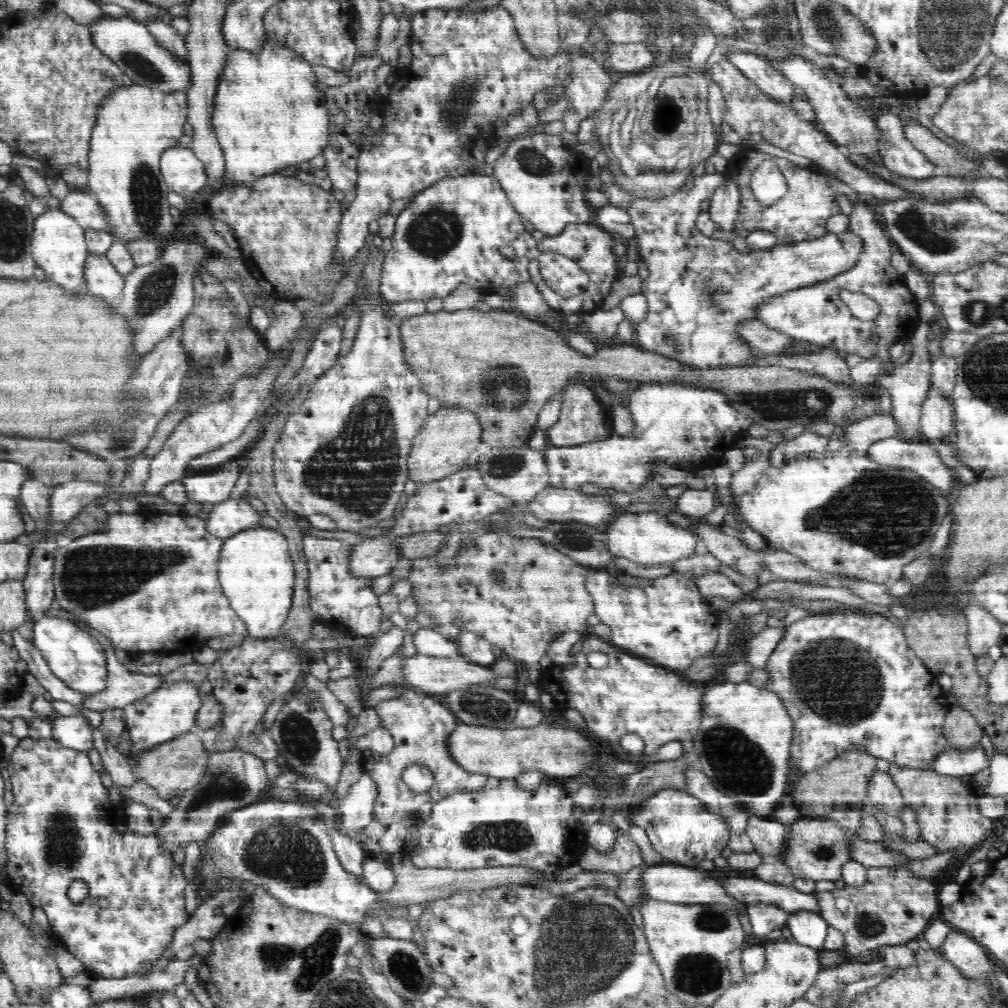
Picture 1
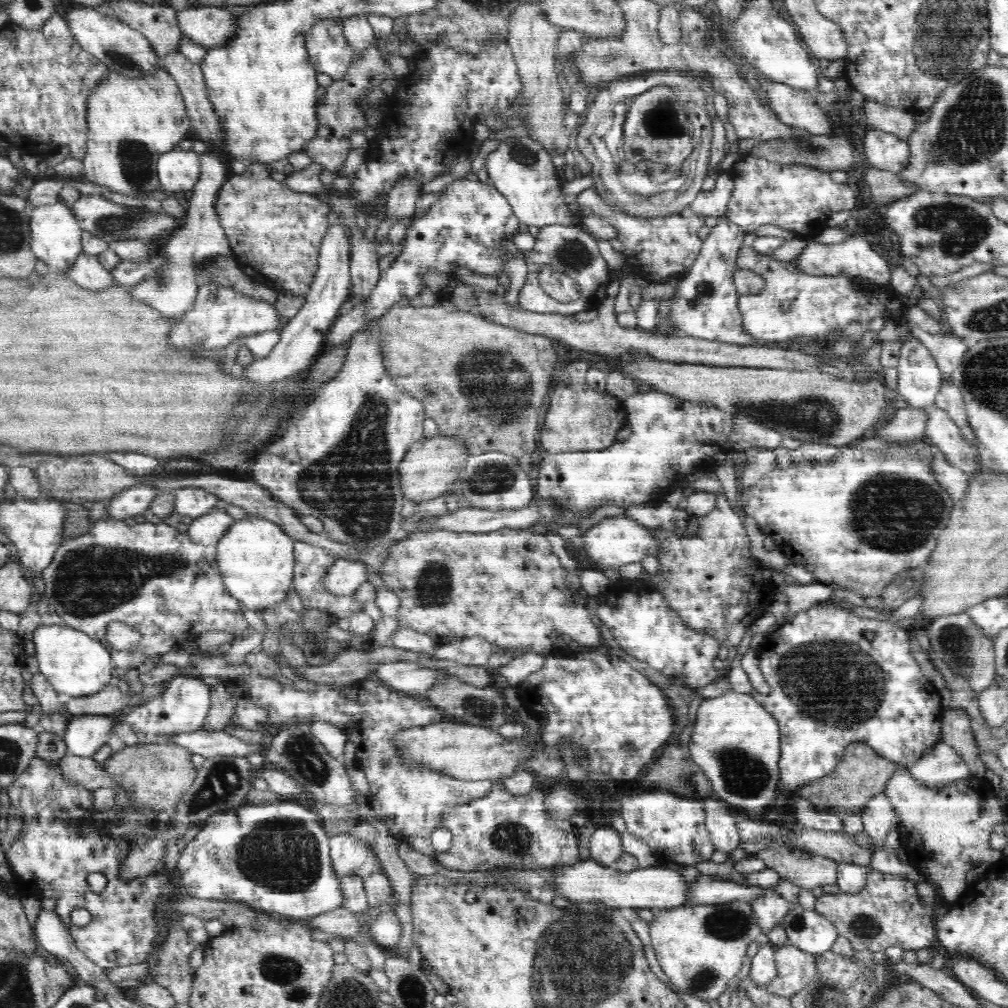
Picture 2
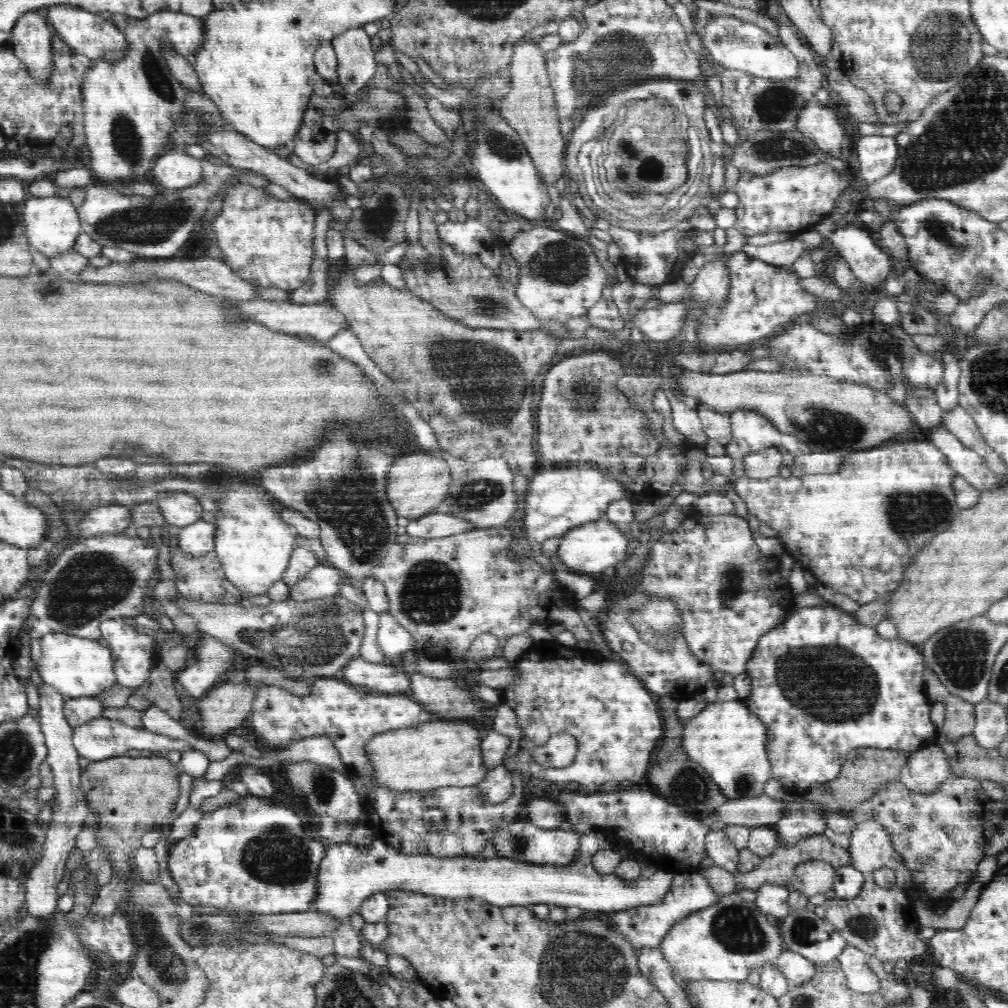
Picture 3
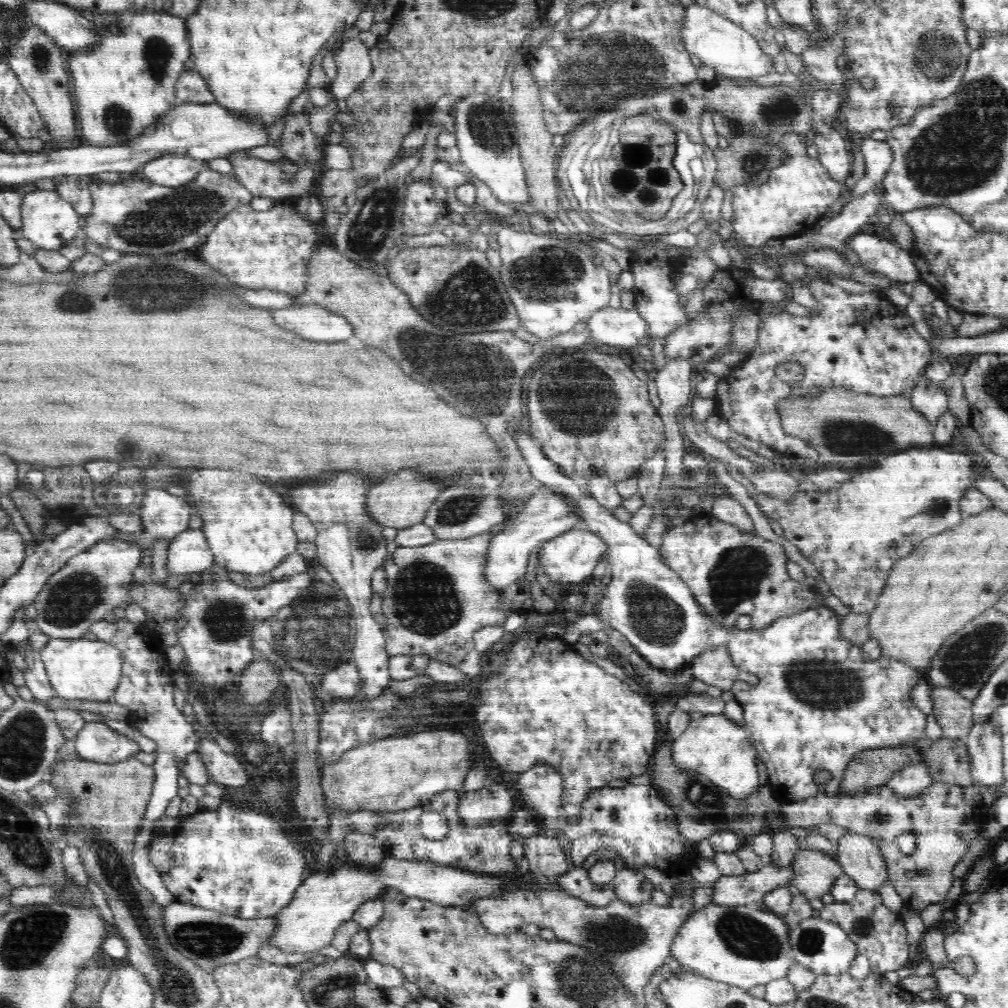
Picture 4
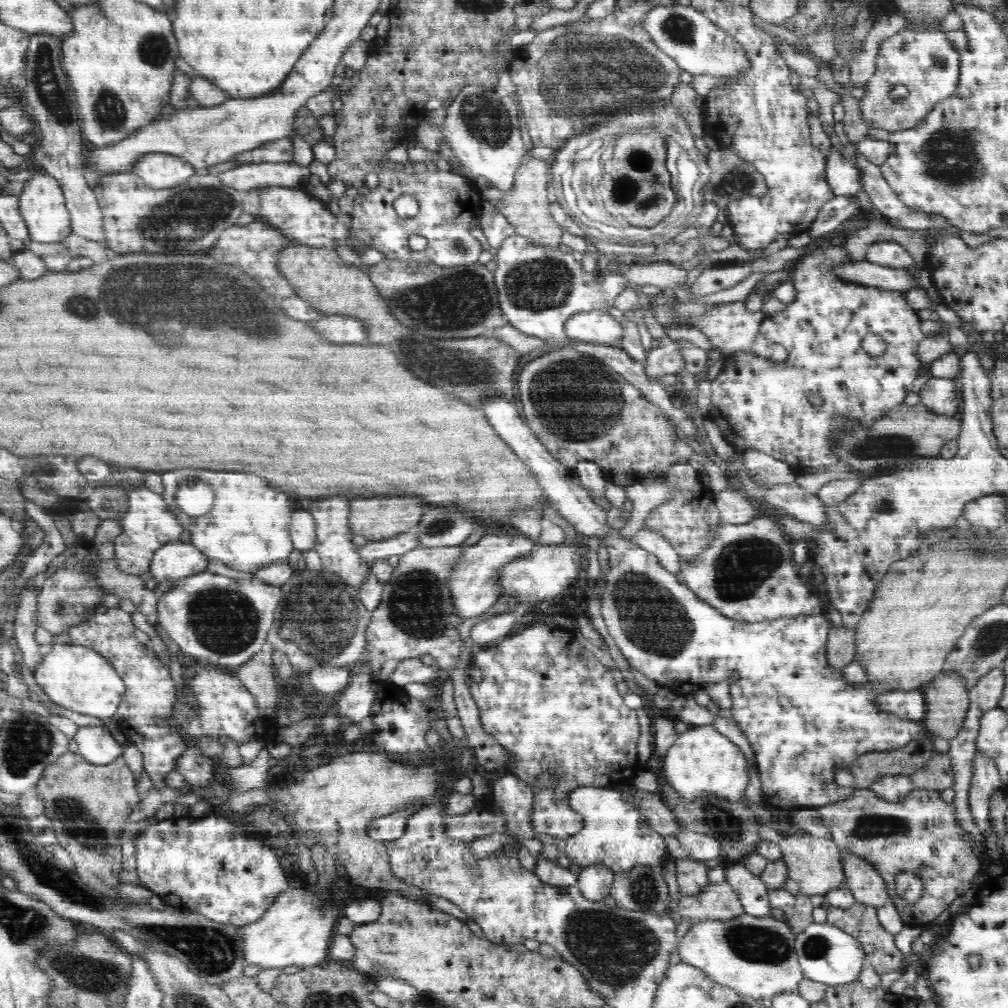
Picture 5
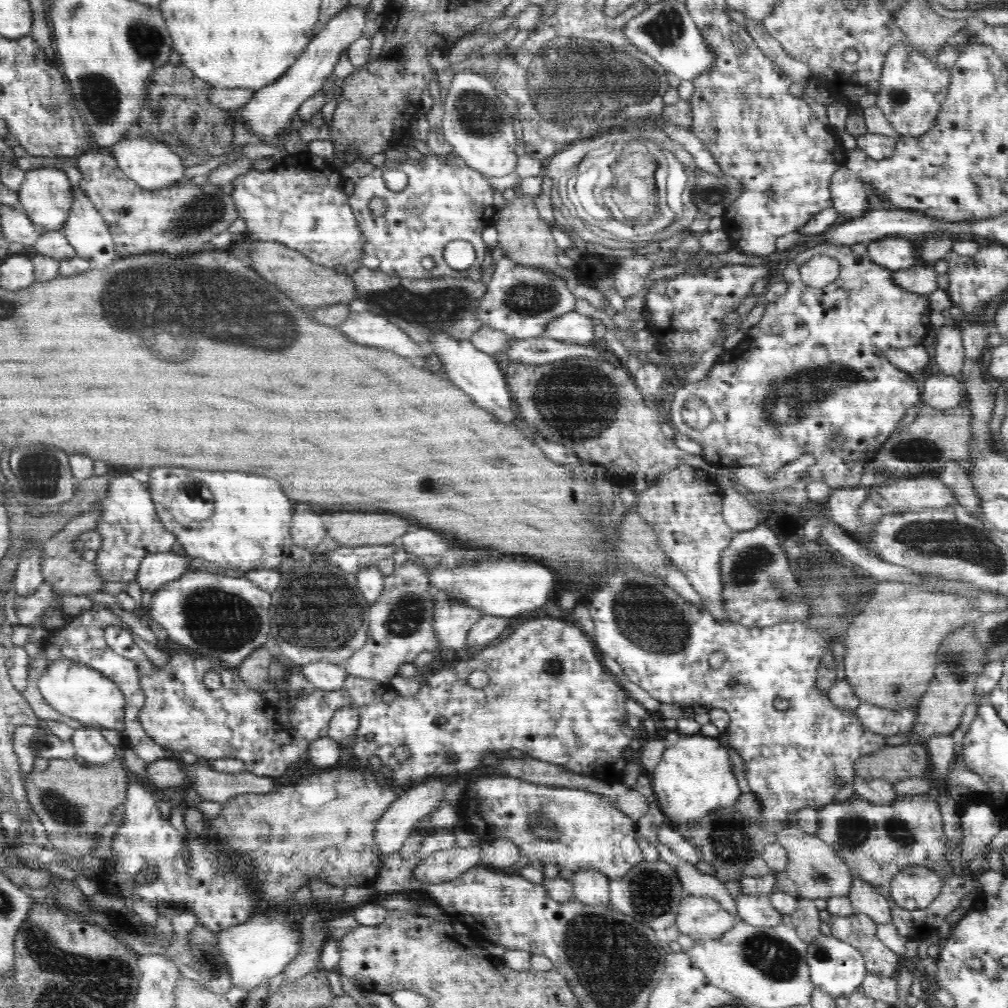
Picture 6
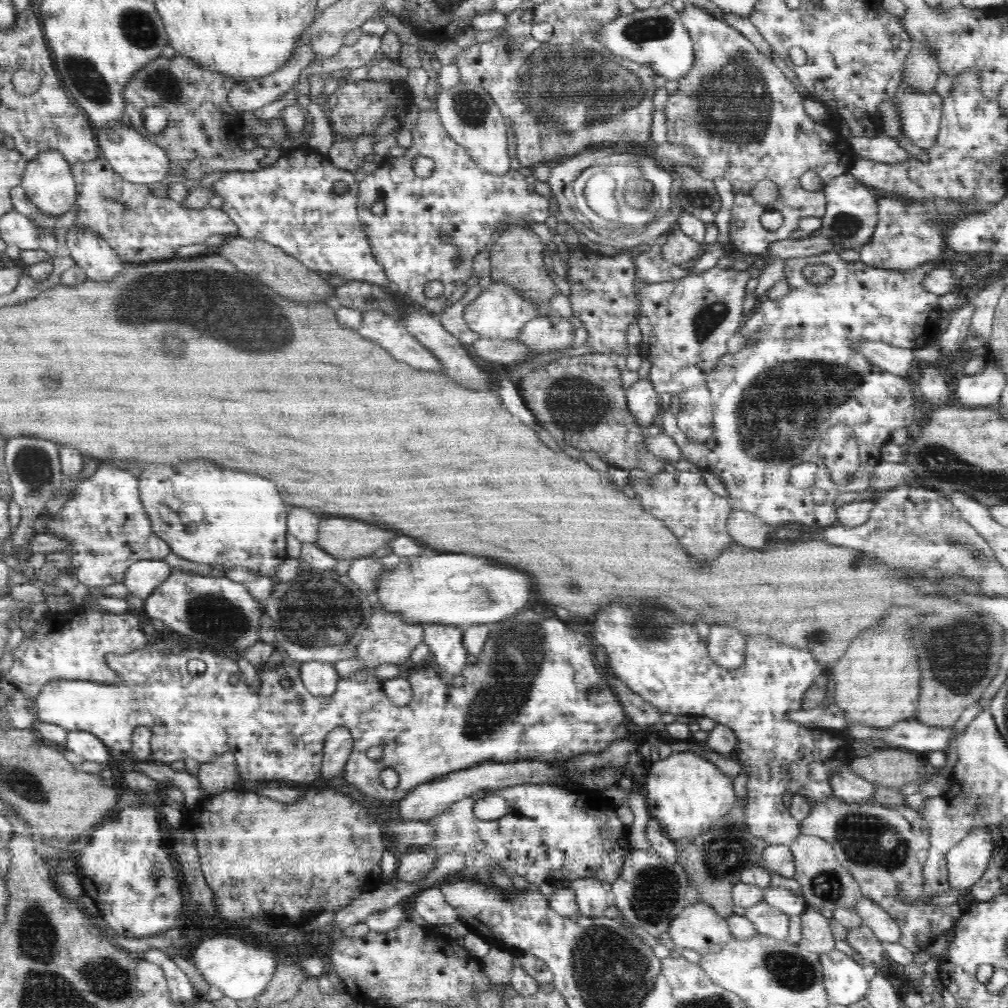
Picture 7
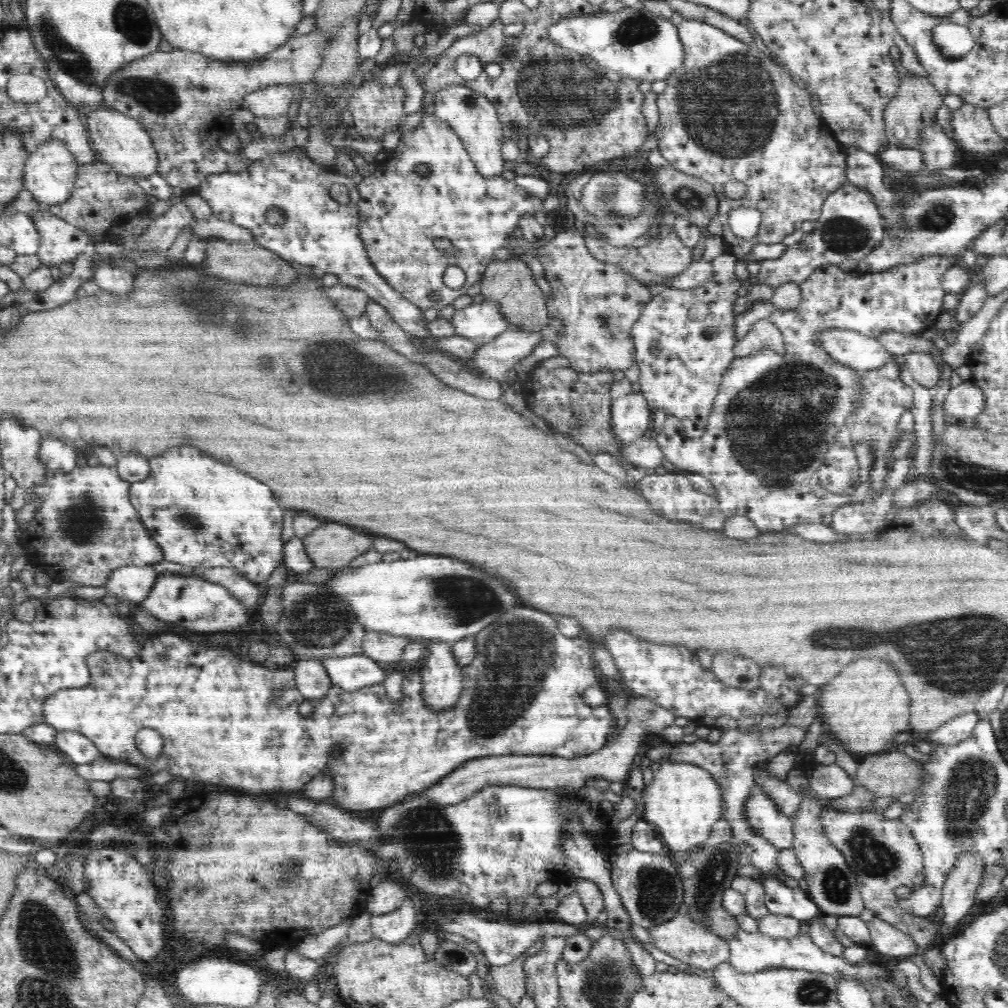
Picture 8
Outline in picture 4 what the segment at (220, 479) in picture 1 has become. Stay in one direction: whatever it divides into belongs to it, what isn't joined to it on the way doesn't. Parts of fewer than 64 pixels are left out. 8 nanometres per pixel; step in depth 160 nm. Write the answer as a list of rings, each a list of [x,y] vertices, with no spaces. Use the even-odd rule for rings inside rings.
[[[147,489],[137,512],[142,519],[142,528],[130,541],[134,541],[143,553],[148,548],[151,550],[158,538],[171,542],[177,534],[188,529],[193,509],[183,497],[164,489]]]

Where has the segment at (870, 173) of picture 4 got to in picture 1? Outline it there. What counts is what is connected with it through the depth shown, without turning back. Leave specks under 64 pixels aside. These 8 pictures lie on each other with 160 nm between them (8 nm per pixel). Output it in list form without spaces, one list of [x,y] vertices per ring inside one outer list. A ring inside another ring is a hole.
[[[888,109],[887,113],[879,115],[875,121],[882,135],[878,140],[878,149],[880,149],[878,163],[887,170],[914,180],[928,180],[946,174],[940,166],[930,163],[923,152],[917,151],[905,138],[904,125],[893,111]]]

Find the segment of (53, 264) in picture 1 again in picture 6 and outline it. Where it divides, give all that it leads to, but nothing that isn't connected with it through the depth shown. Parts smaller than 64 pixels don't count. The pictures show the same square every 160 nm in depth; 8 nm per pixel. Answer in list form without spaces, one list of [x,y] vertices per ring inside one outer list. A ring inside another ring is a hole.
[[[50,166],[34,168],[23,174],[23,182],[20,184],[18,192],[23,207],[22,210],[42,232],[62,230],[63,224],[69,217],[69,212],[74,203],[74,196],[73,186],[68,177],[64,171]]]

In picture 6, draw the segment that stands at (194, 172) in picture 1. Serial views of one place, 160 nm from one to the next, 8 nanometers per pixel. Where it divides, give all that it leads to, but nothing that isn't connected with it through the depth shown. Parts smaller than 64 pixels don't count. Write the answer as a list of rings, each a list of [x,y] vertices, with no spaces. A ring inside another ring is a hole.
[[[149,138],[144,140],[118,140],[118,143],[108,149],[122,173],[145,190],[170,187],[184,177],[186,167],[182,165],[182,159],[171,150],[167,145]]]

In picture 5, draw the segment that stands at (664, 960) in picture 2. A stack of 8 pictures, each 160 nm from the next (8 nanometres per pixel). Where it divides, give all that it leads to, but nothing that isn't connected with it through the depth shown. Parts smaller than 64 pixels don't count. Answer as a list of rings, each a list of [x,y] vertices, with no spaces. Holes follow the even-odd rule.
[[[742,913],[730,920],[702,920],[692,925],[677,947],[682,963],[699,968],[714,982],[754,1000],[772,1000],[774,994],[798,991],[798,984],[806,977],[798,960],[795,938],[786,919]]]

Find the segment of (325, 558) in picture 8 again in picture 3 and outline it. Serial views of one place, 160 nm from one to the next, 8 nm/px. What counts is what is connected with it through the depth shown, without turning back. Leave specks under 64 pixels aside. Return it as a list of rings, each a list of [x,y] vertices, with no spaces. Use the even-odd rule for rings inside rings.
[[[412,454],[396,460],[390,466],[385,491],[397,515],[412,520],[432,512],[448,494],[450,483],[453,481],[451,471],[441,456],[434,458],[430,454]]]

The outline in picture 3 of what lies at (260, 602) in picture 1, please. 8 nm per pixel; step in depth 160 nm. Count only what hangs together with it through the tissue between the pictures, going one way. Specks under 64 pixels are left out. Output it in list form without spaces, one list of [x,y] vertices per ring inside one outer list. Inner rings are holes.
[[[246,482],[223,486],[228,490],[224,489],[214,498],[218,502],[214,551],[225,578],[236,588],[254,596],[266,595],[266,590],[281,580],[288,568],[296,530],[282,520],[283,507],[268,492],[264,492],[264,487],[258,488]]]

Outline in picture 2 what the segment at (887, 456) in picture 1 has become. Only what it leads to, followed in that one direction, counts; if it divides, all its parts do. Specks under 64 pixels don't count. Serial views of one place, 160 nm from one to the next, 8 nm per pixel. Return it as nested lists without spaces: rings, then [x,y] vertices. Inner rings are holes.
[[[935,454],[931,457],[930,467],[934,471],[936,482],[948,492],[954,502],[962,500],[962,496],[966,496],[970,479],[968,474],[952,466],[940,454]]]

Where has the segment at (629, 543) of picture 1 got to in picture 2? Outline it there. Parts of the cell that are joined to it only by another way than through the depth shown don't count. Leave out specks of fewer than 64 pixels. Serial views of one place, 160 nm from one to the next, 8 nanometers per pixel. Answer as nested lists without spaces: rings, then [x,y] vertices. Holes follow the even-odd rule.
[[[626,514],[623,517],[605,518],[580,534],[582,550],[586,552],[588,560],[598,566],[622,566],[629,562],[640,562],[648,554],[657,555],[662,542],[662,540],[656,541],[656,537],[652,537],[650,530],[652,528],[638,524]]]

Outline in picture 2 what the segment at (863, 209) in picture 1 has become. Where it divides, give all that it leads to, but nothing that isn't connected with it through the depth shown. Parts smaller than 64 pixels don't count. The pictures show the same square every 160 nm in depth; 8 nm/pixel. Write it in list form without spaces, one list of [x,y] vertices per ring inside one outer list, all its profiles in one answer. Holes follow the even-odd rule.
[[[743,246],[738,250],[736,265],[740,269],[748,269],[757,273],[766,281],[762,291],[751,295],[739,295],[738,308],[742,314],[742,328],[746,334],[749,334],[756,340],[762,342],[786,341],[796,336],[807,336],[814,340],[824,341],[836,337],[839,333],[844,332],[845,328],[851,322],[861,322],[868,324],[876,317],[882,317],[884,320],[904,319],[903,314],[907,306],[905,305],[905,297],[896,292],[890,285],[873,285],[877,291],[869,293],[856,292],[852,289],[850,283],[854,283],[855,278],[850,276],[813,276],[805,274],[802,270],[795,268],[793,264],[788,262],[779,262],[779,260],[757,253],[751,246]]]

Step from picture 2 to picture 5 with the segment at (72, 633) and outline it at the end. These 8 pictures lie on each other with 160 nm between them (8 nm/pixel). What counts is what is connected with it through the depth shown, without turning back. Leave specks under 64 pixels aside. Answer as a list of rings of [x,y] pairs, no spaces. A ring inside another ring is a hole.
[[[54,644],[35,672],[36,684],[54,704],[96,718],[115,718],[125,696],[120,675],[102,655],[80,645]]]

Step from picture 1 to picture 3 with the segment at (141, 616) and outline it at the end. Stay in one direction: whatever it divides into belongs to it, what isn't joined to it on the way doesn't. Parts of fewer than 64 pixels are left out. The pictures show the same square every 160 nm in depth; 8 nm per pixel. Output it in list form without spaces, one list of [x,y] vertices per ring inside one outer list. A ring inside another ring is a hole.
[[[124,533],[98,534],[76,541],[44,574],[30,614],[52,632],[100,641],[102,622],[143,614],[144,594],[152,592],[148,582],[157,566],[158,550],[151,547],[151,542]],[[179,548],[170,554],[170,564],[175,572],[178,594],[202,603],[220,603],[227,593],[221,582],[225,572],[215,551],[202,556],[188,556]]]

